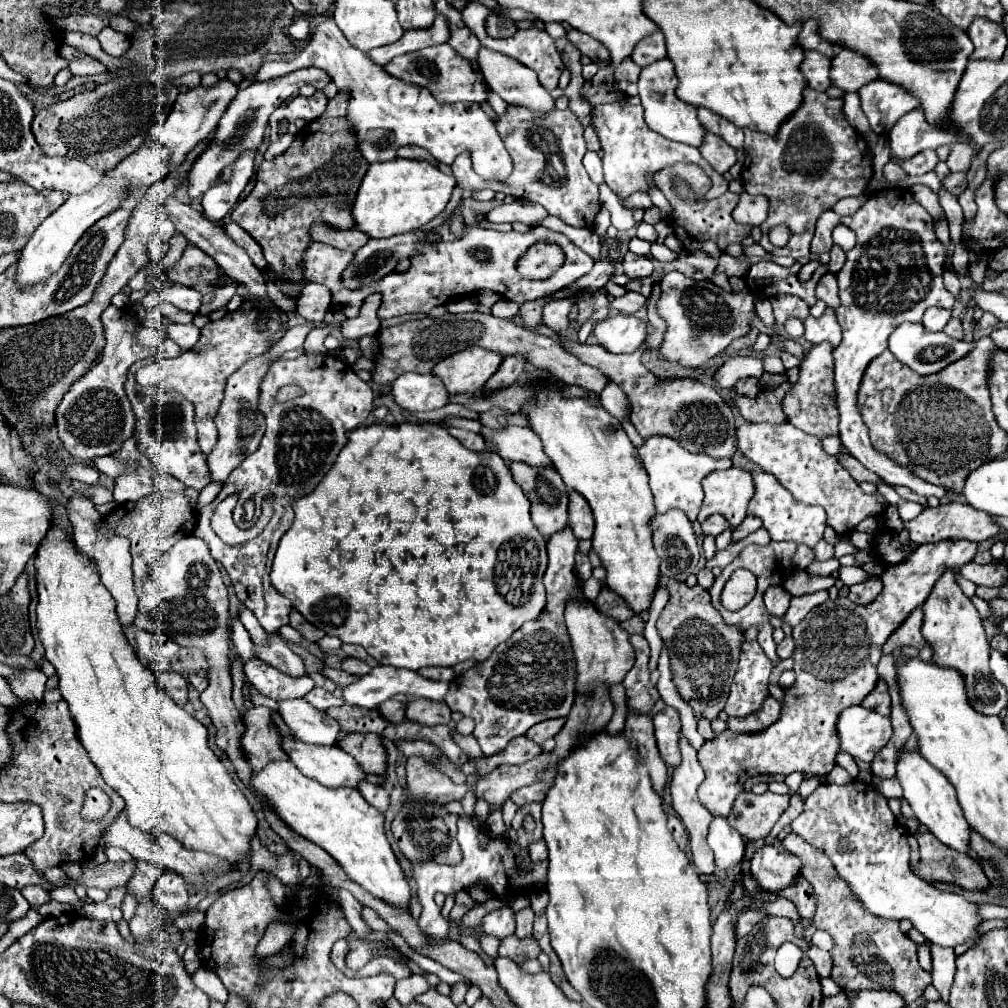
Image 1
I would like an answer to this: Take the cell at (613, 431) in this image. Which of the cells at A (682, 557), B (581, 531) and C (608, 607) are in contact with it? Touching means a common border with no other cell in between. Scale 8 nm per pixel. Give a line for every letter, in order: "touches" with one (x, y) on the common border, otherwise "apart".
A: touches (653, 545)
B: touches (589, 506)
C: touches (622, 597)

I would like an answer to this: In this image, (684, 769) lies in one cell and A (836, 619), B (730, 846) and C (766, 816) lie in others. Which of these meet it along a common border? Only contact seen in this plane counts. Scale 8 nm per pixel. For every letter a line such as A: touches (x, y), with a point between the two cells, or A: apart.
A: touches (699, 785)
B: touches (708, 844)
C: apart

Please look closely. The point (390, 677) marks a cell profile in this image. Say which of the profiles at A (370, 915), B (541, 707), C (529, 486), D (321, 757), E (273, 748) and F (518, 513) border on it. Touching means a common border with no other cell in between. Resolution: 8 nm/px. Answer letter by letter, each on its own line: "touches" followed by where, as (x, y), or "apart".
A: apart
B: touches (447, 691)
C: apart
D: apart
E: apart
F: touches (399, 667)

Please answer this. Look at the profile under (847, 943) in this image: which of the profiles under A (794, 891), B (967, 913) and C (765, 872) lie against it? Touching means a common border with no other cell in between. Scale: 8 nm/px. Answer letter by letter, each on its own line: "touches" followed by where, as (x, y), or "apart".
A: touches (814, 895)
B: touches (843, 879)
C: touches (799, 858)

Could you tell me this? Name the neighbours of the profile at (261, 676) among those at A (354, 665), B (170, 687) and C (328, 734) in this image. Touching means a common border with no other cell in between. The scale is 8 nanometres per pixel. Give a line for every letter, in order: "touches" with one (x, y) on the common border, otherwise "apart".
A: apart
B: apart
C: touches (290, 698)

